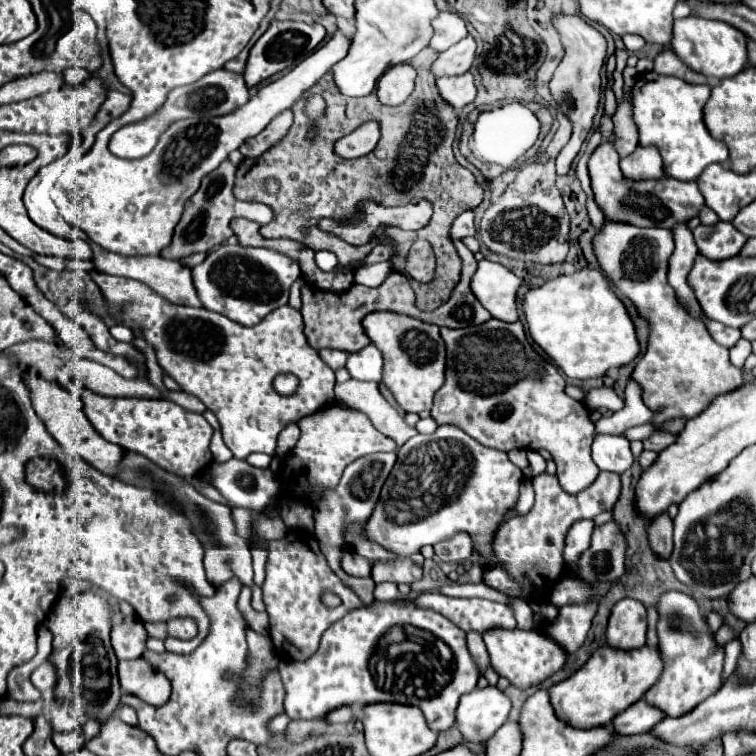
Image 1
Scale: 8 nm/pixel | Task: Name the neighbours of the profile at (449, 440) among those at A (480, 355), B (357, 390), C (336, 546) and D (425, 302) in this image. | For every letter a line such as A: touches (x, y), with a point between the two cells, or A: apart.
A: touches (472, 437)
B: touches (407, 440)
C: touches (382, 487)
D: apart

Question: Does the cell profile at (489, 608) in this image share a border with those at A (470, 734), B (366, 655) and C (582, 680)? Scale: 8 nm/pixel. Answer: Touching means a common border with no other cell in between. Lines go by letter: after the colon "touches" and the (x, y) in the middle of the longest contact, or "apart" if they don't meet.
A: apart
B: touches (440, 614)
C: apart

